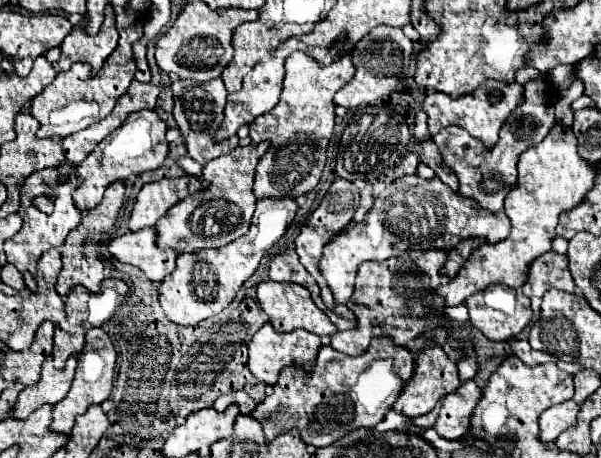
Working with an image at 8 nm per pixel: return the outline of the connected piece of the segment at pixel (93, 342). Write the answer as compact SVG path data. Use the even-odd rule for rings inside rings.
M102 329L88 331L84 351L78 355L78 367L76 367L74 383L72 383L66 399L54 405L52 423L50 423L52 431L70 435L70 431L74 427L74 419L78 415L88 411L90 405L100 405L108 399L108 395L112 391L112 383L114 383L114 363L116 363L116 351L114 351L114 345L112 345L110 337Z

